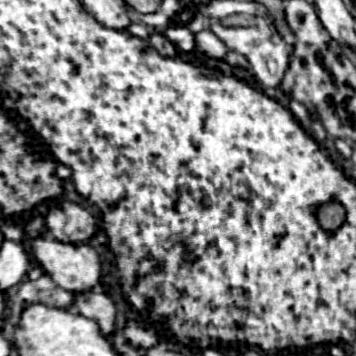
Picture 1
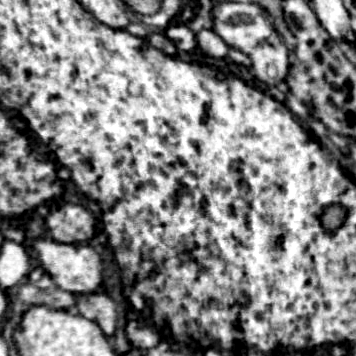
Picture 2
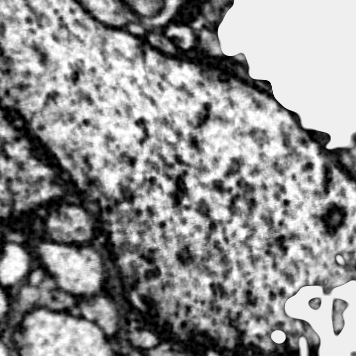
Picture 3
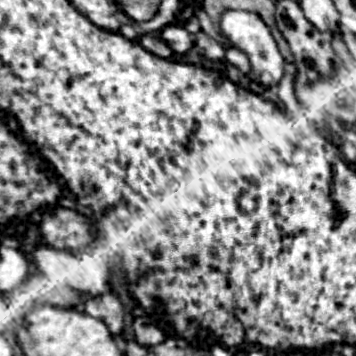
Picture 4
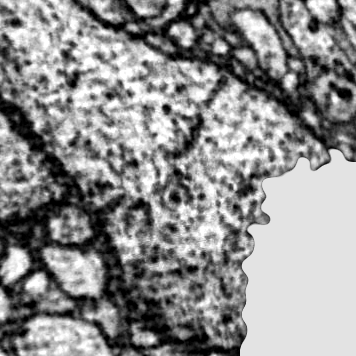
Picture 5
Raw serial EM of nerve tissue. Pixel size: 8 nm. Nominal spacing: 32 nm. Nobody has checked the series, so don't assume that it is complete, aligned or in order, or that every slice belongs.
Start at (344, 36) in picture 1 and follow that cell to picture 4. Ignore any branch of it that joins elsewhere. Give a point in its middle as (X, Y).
(318, 8)

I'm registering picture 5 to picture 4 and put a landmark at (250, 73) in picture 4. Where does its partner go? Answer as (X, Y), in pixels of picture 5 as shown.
(255, 69)

